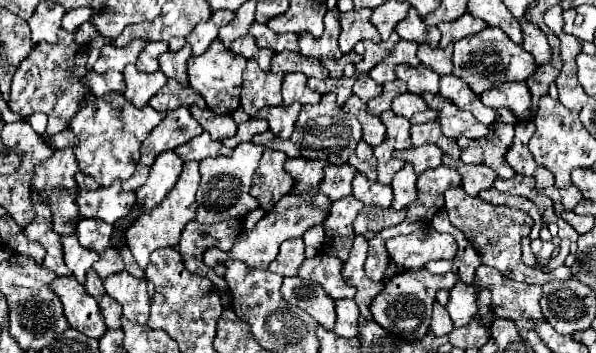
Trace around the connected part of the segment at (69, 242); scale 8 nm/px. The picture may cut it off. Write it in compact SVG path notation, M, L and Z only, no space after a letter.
M64 235L62 237L62 247L64 247L64 261L66 267L72 271L78 283L86 281L86 273L92 269L92 263L98 261L98 253L84 249L76 235Z

